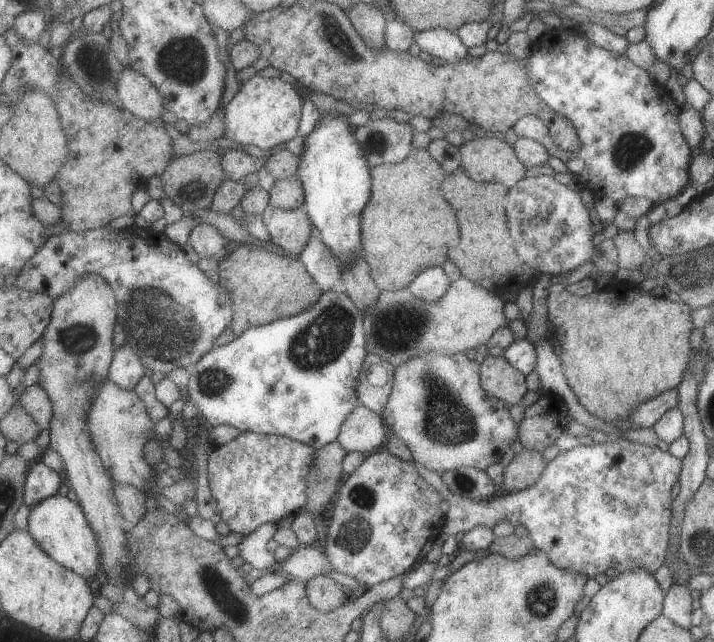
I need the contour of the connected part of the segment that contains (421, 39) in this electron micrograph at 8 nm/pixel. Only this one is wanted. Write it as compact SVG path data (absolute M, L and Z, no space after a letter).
M427 28L412 33L415 44L430 54L441 58L445 63L455 64L467 56L467 47L463 46L455 32L444 28Z

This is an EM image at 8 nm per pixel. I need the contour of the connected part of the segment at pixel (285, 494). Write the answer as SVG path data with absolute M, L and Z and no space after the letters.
M241 432L233 442L214 448L208 459L209 487L220 517L231 532L249 536L264 524L278 524L287 515L306 511L309 504L309 472L315 464L317 451L313 446L285 435L256 432Z

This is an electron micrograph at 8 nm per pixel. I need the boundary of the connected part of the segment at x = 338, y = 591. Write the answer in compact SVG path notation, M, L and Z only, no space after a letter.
M319 575L308 581L307 590L312 605L321 612L330 613L339 610L347 599L345 594L347 590L341 584L338 584L329 578L329 576Z

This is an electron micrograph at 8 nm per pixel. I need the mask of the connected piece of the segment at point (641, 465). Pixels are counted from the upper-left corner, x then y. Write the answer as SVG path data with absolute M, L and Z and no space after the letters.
M610 437L605 442L594 442L591 446L579 445L567 452L559 451L553 460L545 463L539 480L527 490L514 493L498 492L487 500L471 500L453 496L445 488L441 475L425 470L415 464L419 476L449 504L442 532L460 537L475 526L493 528L499 521L507 521L513 527L524 526L532 546L541 550L547 560L561 570L577 572L587 578L613 568L623 574L633 568L653 574L665 565L665 549L668 544L668 529L671 518L671 486L677 482L681 472L680 459L661 451L656 446L634 443L623 437Z

